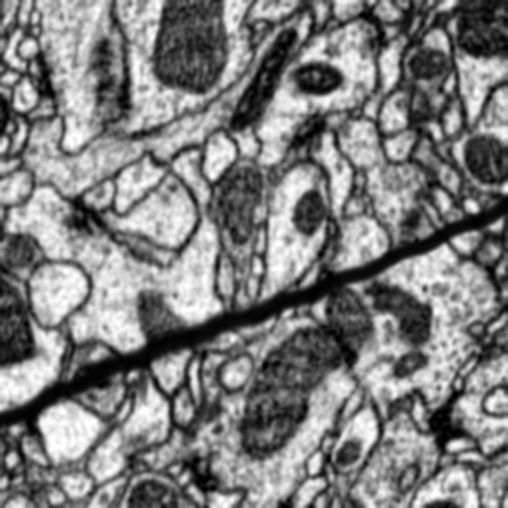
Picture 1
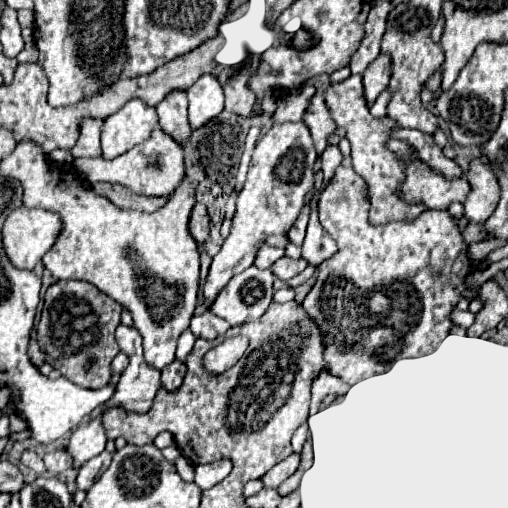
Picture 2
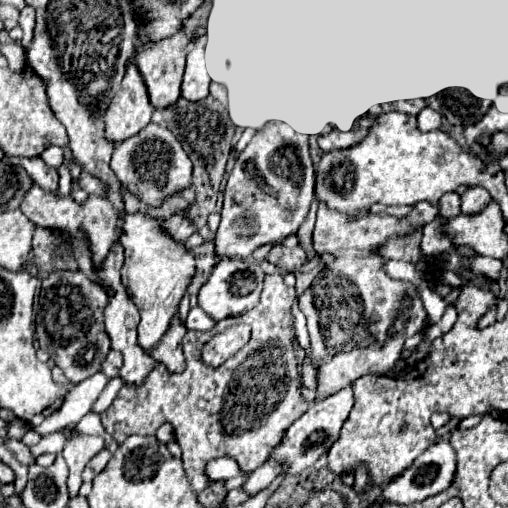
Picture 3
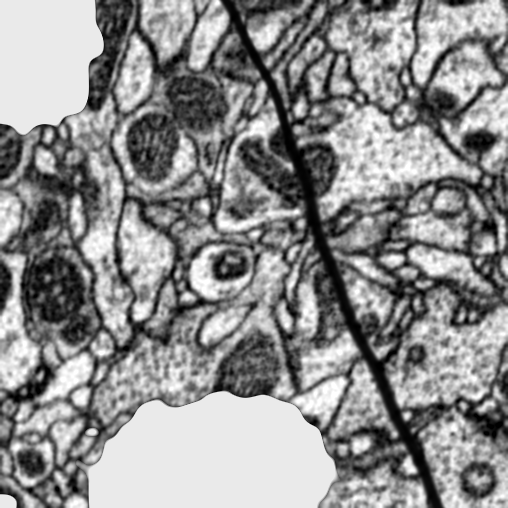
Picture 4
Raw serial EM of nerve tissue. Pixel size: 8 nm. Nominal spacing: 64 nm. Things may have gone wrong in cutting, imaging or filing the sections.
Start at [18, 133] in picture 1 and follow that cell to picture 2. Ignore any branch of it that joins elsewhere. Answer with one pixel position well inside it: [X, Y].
[0, 63]

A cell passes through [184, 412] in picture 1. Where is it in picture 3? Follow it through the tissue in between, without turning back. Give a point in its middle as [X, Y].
[170, 351]

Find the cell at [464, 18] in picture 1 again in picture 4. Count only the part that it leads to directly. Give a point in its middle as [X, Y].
[463, 7]

